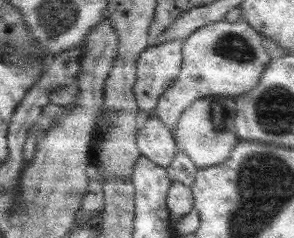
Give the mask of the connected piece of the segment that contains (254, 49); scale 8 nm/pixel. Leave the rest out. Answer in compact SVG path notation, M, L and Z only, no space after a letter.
M243 17L234 23L226 20L208 23L206 26L201 26L198 30L192 31L188 35L188 38L183 41L181 53L182 64L180 72L176 80L165 88L165 91L158 99L158 108L153 111L153 116L159 118L166 125L166 128L169 128L171 131L176 130L176 125L182 112L201 98L205 96L228 96L236 98L240 94L251 90L253 86L257 85L265 66L272 59L261 43L261 34L256 32Z

